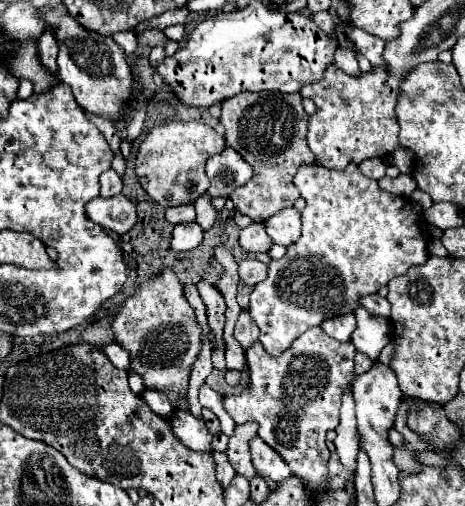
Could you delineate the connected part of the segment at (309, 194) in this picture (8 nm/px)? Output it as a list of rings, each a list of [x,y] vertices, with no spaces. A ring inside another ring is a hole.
[[[314,163],[304,165],[294,175],[294,185],[306,201],[302,211],[302,237],[288,247],[286,261],[282,257],[268,265],[268,279],[258,283],[250,295],[250,315],[260,327],[260,341],[270,355],[280,355],[306,329],[320,325],[324,319],[354,311],[360,295],[376,293],[392,277],[402,275],[408,267],[428,259],[424,216],[414,211],[408,199],[380,191],[378,181],[362,175],[358,165],[350,163],[342,171],[330,171]]]

